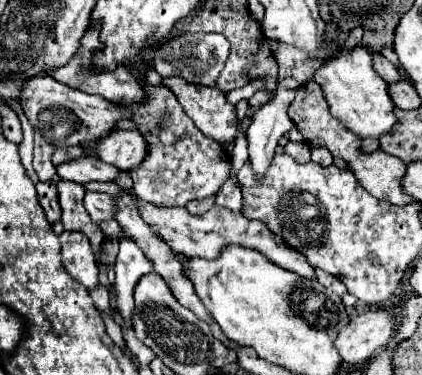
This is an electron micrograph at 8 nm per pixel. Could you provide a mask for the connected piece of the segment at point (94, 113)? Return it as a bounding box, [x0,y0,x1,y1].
[21,77,131,181]

